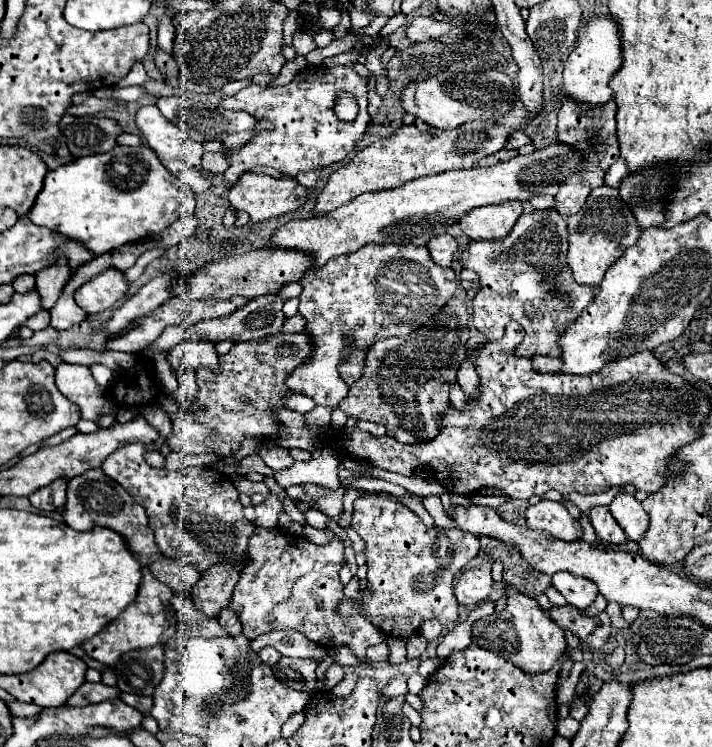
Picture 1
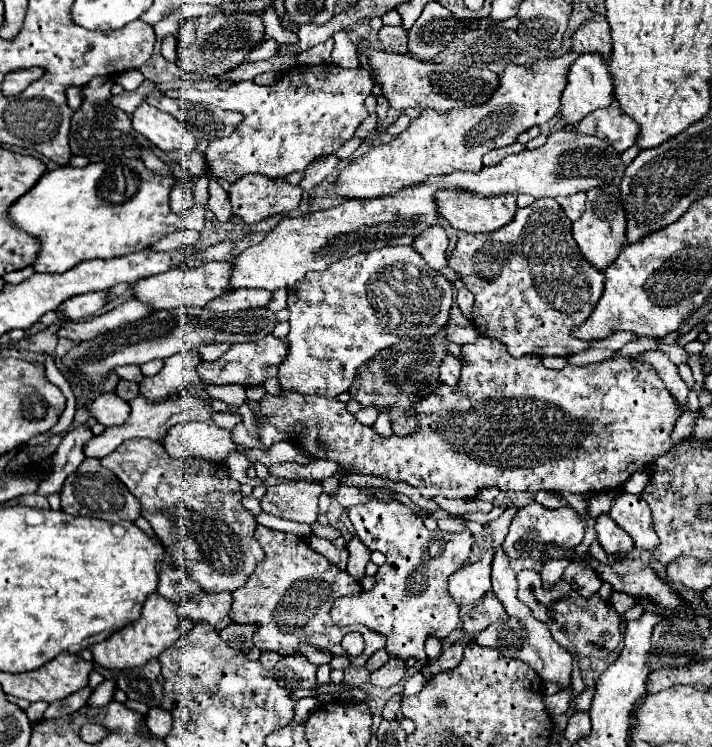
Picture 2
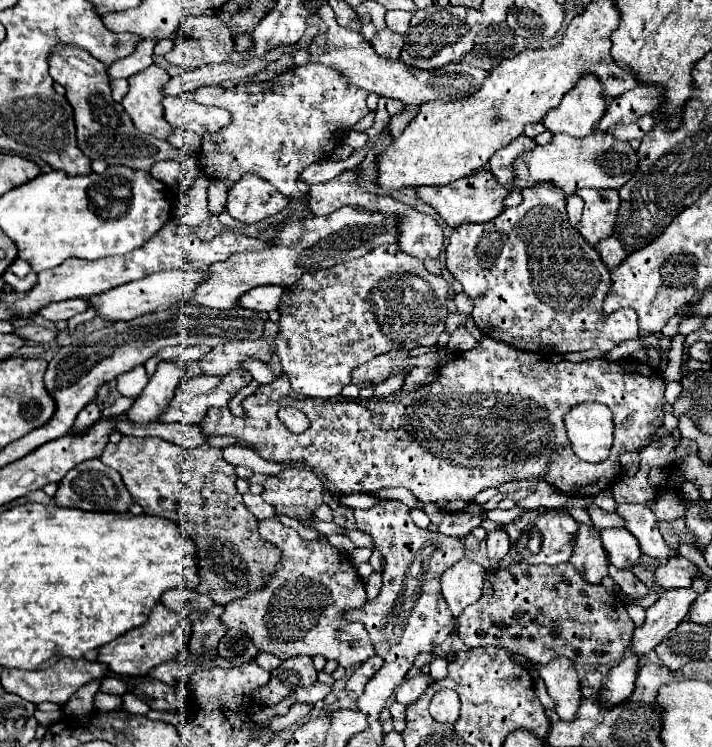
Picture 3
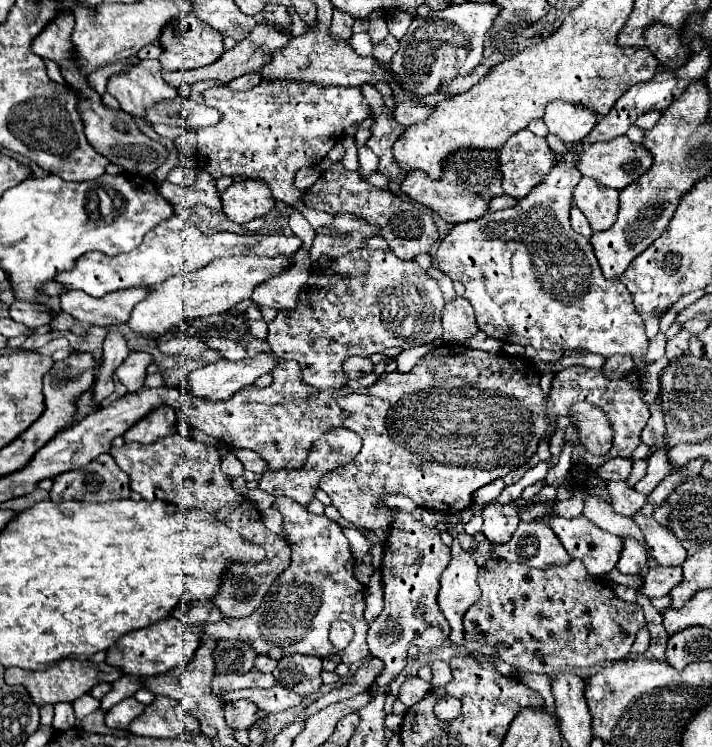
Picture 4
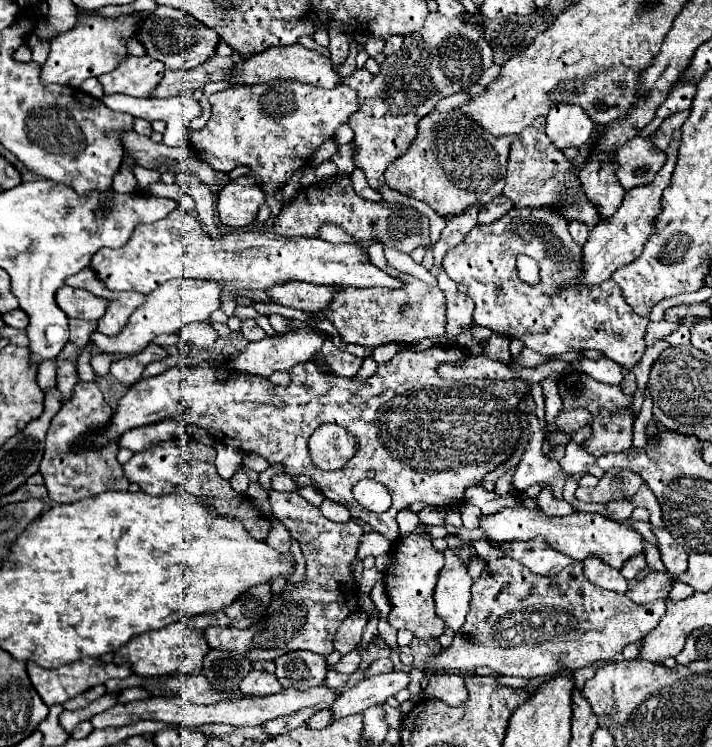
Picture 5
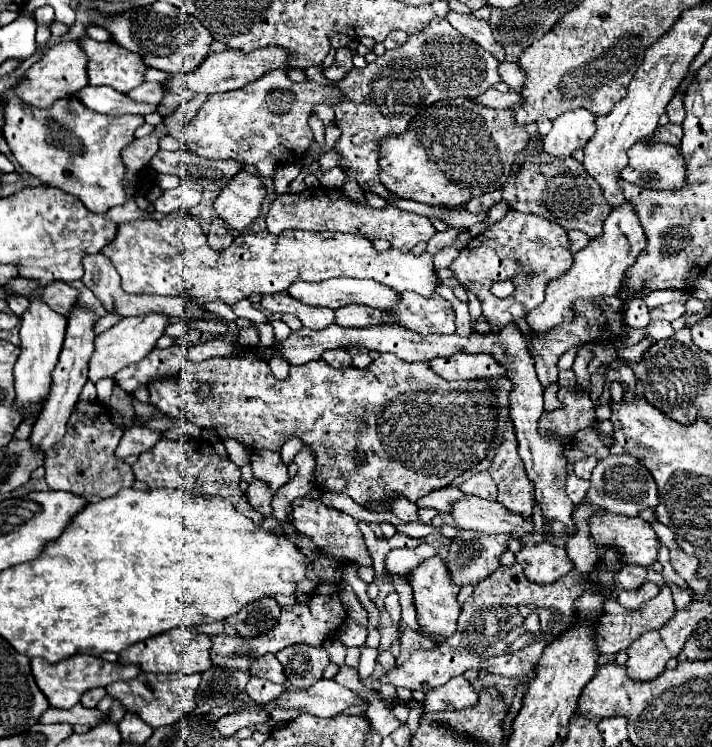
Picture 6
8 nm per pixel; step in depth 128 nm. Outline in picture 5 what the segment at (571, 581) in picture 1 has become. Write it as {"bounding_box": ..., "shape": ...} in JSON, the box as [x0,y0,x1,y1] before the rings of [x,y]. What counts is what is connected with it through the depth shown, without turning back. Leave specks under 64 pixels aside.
{"bounding_box":[480,508,642,568],"shape":[[[504,508],[494,516],[480,516],[482,528],[488,532],[490,540],[496,542],[510,542],[510,540],[530,540],[534,536],[544,536],[544,540],[558,552],[568,554],[574,560],[586,560],[590,556],[600,558],[604,564],[612,568],[622,568],[622,564],[634,556],[642,554],[642,536],[610,518],[604,518],[600,514],[586,514],[586,512],[574,512],[570,516],[546,516],[538,510],[528,508]]]}

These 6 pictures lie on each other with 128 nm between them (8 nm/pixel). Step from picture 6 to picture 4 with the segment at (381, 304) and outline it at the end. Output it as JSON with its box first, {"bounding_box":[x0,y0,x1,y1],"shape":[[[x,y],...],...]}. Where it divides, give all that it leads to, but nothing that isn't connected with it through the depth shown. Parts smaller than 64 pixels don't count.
{"bounding_box":[250,264,308,310],"shape":[[[294,264],[284,274],[280,274],[280,278],[272,278],[272,280],[266,280],[264,284],[260,284],[252,292],[250,300],[260,308],[262,306],[270,306],[276,310],[294,308],[304,282],[308,282],[308,276],[304,278],[302,264]]]}

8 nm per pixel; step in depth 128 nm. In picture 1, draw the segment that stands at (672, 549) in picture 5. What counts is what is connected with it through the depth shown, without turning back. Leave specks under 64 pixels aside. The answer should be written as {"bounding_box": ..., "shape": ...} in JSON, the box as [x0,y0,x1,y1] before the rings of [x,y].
{"bounding_box":[610,492,648,540],"shape":[[[626,492],[616,494],[616,498],[610,504],[610,512],[622,526],[626,536],[632,540],[640,540],[648,530],[648,514],[632,494]]]}

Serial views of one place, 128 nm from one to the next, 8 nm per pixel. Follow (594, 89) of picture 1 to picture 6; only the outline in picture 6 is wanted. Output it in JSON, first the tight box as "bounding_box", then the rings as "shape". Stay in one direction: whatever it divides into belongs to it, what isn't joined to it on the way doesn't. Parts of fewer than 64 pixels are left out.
{"bounding_box":[542,108,594,156],"shape":[[[586,108],[564,112],[552,120],[552,130],[542,138],[544,150],[552,156],[570,156],[572,150],[584,148],[594,134],[594,120]]]}

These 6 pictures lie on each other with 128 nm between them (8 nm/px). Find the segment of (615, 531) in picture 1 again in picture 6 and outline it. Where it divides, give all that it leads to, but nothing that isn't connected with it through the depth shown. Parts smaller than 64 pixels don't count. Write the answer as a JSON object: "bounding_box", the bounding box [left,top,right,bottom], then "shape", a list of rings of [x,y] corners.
{"bounding_box":[616,566,646,590],"shape":[[[624,566],[620,570],[620,574],[616,574],[616,582],[620,584],[620,588],[624,590],[636,590],[644,584],[646,580],[646,568],[644,566]]]}

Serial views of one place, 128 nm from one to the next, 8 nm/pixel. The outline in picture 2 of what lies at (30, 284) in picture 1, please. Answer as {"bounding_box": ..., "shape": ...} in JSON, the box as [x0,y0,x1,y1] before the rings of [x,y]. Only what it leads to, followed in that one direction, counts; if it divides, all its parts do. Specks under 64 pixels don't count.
{"bounding_box":[2,266,34,284],"shape":[[[28,266],[28,268],[24,268],[24,270],[18,270],[18,272],[12,272],[12,274],[4,274],[2,278],[4,278],[8,284],[20,284],[20,282],[24,282],[26,278],[30,278],[32,274],[34,274],[34,268]]]}

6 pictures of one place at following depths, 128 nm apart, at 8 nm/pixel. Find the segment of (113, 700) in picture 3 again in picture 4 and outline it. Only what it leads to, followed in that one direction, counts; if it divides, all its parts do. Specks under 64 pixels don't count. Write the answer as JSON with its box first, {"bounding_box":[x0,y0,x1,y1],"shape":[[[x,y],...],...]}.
{"bounding_box":[106,698,144,730],"shape":[[[126,698],[122,702],[118,702],[108,714],[106,714],[106,726],[112,728],[112,726],[118,726],[122,730],[126,730],[130,726],[130,722],[134,718],[138,718],[142,712],[144,712],[144,704],[136,702],[134,698]]]}

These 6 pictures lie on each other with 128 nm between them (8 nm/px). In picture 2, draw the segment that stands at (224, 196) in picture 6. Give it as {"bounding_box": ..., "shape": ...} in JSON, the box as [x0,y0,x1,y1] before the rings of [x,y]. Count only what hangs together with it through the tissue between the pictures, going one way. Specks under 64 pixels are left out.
{"bounding_box":[228,174,302,224],"shape":[[[248,174],[230,186],[228,198],[236,216],[246,224],[256,224],[268,216],[296,210],[302,198],[302,188],[284,180]]]}

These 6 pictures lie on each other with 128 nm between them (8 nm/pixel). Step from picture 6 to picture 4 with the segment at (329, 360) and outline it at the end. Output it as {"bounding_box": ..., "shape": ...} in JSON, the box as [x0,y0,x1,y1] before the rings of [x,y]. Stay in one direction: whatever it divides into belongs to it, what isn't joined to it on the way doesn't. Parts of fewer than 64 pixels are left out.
{"bounding_box":[344,356,374,378],"shape":[[[350,356],[344,362],[344,374],[346,378],[362,378],[374,370],[374,362],[370,358],[360,358],[360,356]]]}

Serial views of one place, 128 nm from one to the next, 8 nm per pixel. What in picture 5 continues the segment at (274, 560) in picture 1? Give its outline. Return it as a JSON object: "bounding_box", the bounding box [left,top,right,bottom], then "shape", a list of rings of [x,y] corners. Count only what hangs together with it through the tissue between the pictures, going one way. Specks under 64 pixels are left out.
{"bounding_box":[206,492,364,656],"shape":[[[268,492],[268,502],[274,516],[290,530],[290,536],[300,542],[302,556],[306,560],[304,580],[300,584],[286,584],[282,594],[272,594],[272,604],[266,616],[252,628],[206,628],[206,640],[210,648],[236,650],[240,654],[252,654],[254,650],[278,650],[278,656],[292,650],[312,650],[328,656],[334,652],[332,638],[338,622],[358,610],[358,590],[352,576],[352,562],[360,536],[364,534],[356,522],[336,524],[322,516],[320,508],[308,504],[298,492]]]}

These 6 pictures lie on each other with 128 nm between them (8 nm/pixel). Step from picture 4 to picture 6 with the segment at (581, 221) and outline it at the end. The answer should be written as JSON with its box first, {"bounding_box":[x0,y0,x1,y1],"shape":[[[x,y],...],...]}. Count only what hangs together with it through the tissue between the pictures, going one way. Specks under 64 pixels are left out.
{"bounding_box":[568,230,590,254],"shape":[[[568,230],[568,238],[570,238],[570,252],[572,254],[582,250],[590,242],[590,238],[584,232],[580,232],[580,230]]]}

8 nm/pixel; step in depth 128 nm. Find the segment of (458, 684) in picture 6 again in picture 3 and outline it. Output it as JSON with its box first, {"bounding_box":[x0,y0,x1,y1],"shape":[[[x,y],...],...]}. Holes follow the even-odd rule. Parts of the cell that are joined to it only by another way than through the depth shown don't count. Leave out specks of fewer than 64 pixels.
{"bounding_box":[430,656,460,722],"shape":[[[434,656],[430,660],[430,676],[434,680],[442,680],[446,676],[446,666],[448,666],[448,662],[442,656]],[[436,692],[430,700],[430,714],[438,722],[454,722],[460,712],[460,702],[456,692]]]}

